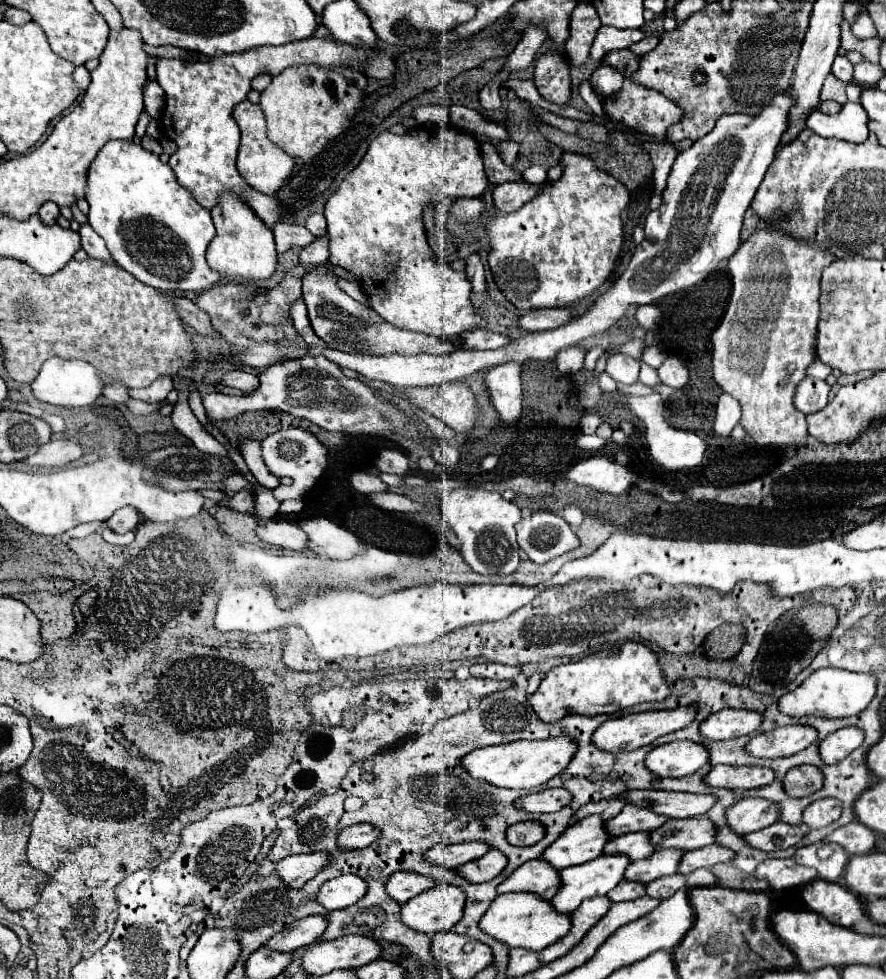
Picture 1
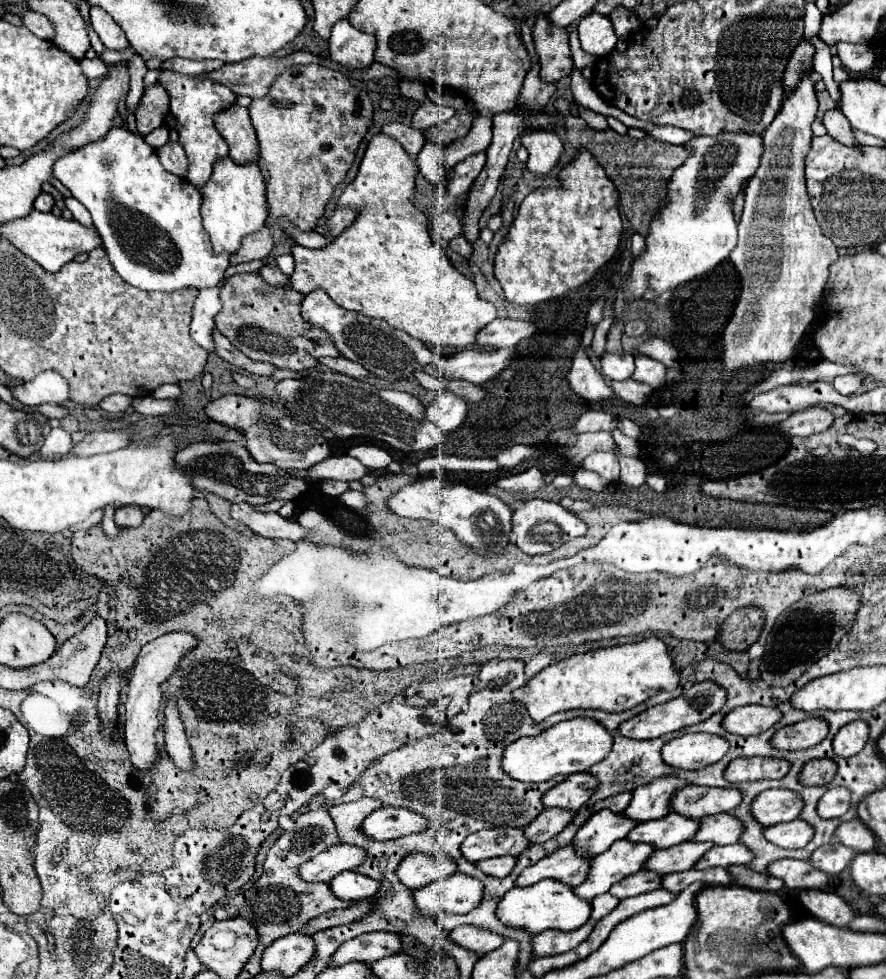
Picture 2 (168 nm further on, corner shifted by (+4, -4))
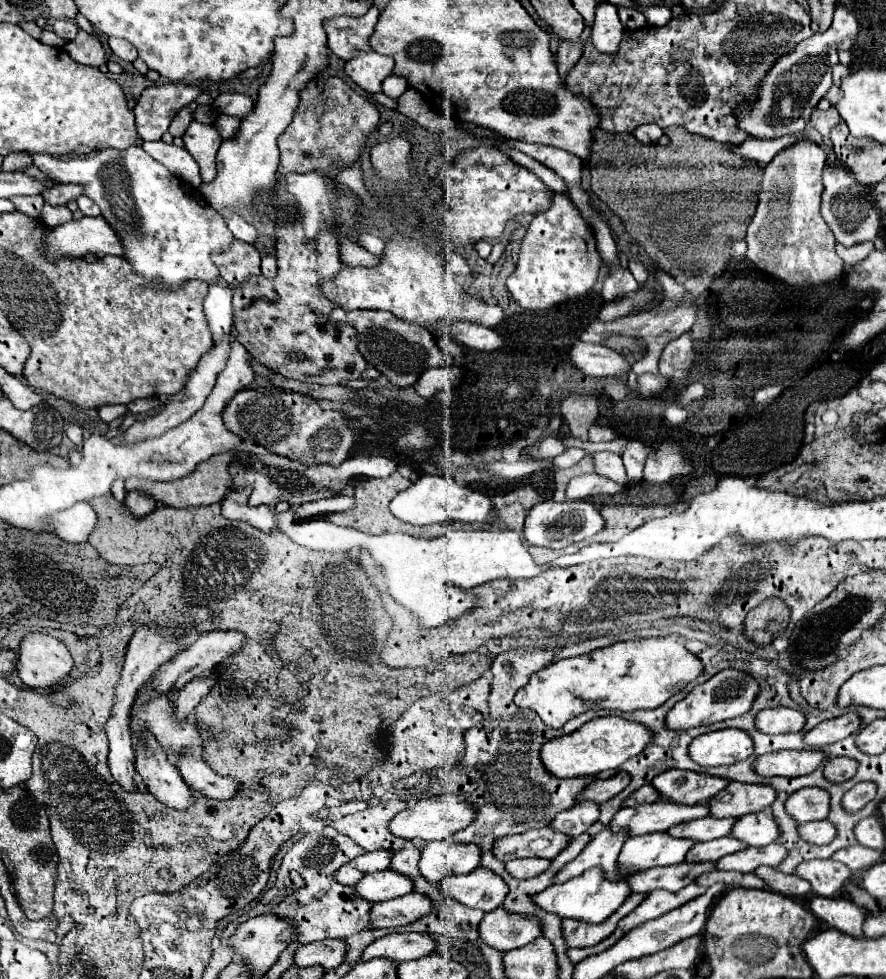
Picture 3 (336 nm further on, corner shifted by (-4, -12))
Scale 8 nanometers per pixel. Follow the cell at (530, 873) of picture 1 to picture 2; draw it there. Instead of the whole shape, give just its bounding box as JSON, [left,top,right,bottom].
[516,846,588,888]

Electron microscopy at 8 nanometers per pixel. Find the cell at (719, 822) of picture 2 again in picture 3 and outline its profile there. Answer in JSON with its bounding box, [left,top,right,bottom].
[732,810,780,846]

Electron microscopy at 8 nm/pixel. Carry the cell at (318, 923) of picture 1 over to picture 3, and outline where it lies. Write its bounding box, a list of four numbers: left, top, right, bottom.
[370,892,434,928]

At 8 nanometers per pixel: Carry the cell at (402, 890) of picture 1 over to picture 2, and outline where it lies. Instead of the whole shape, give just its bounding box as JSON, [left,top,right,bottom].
[396,854,456,890]

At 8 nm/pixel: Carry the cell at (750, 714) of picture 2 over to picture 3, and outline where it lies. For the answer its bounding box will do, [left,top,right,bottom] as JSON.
[756,706,806,734]

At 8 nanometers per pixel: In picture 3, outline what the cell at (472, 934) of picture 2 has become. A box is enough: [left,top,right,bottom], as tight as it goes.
[480,908,542,952]

